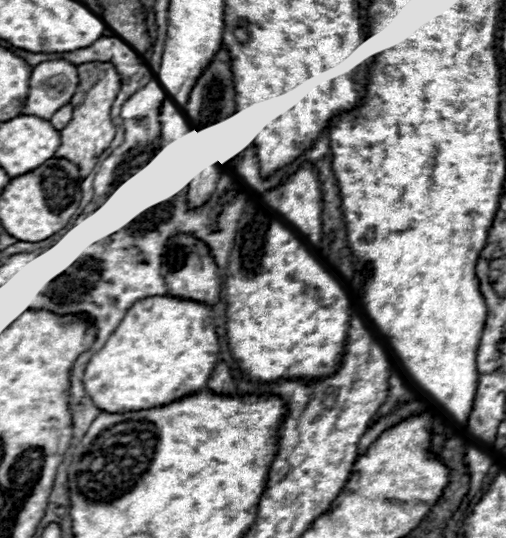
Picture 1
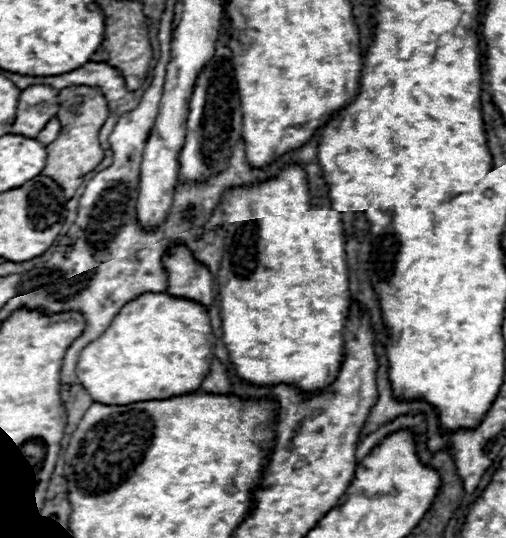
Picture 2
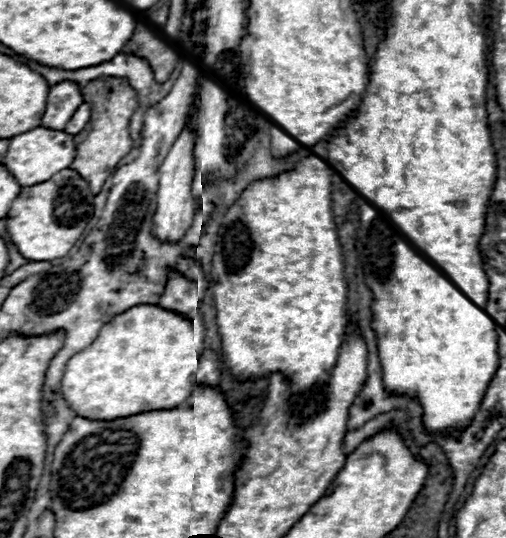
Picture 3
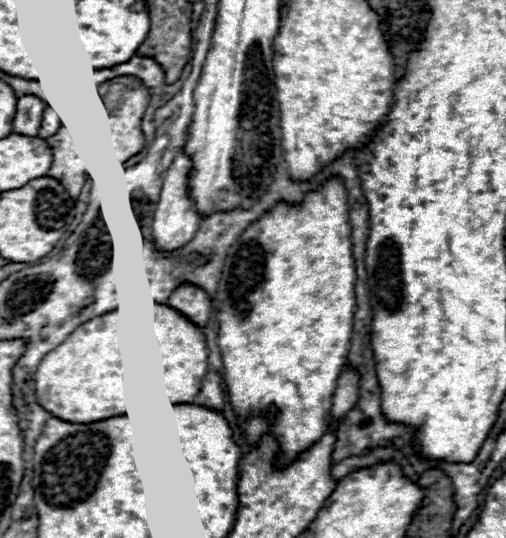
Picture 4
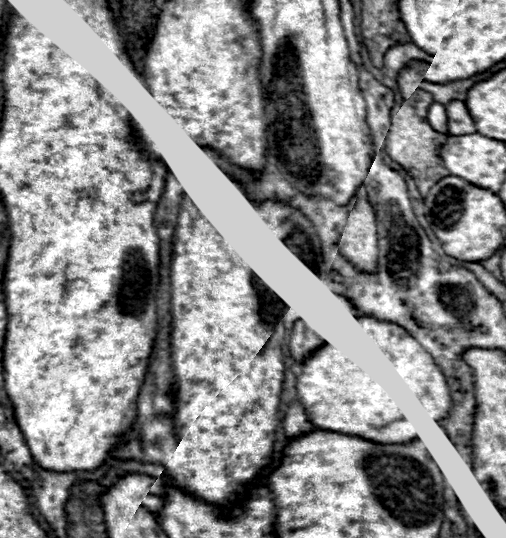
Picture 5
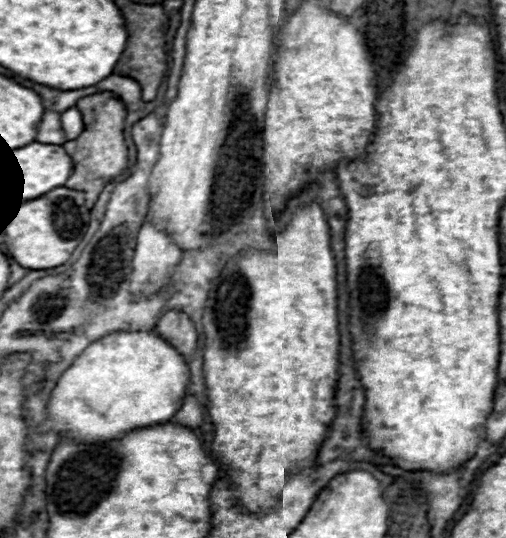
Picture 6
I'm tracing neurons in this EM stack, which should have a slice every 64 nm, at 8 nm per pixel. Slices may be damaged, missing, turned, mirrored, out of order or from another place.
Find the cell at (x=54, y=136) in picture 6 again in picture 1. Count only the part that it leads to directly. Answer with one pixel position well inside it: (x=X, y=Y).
(x=52, y=84)

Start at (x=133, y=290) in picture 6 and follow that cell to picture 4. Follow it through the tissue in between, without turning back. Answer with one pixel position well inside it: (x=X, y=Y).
(x=175, y=223)

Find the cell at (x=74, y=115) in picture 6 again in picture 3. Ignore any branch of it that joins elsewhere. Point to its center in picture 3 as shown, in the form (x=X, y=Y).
(x=80, y=121)

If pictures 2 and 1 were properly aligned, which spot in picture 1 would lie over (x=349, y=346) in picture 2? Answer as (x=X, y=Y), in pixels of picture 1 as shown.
(x=356, y=345)

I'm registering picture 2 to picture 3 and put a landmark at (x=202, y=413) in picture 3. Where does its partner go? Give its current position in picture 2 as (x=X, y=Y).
(x=210, y=426)

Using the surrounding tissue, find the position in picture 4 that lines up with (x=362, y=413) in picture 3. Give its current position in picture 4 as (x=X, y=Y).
(x=359, y=434)

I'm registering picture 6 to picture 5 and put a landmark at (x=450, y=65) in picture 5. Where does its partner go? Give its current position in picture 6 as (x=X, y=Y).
(x=55, y=69)

